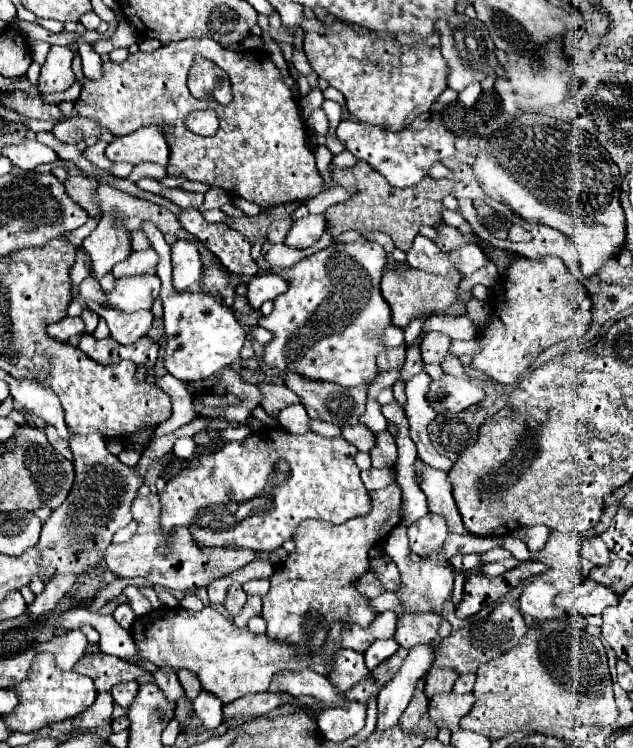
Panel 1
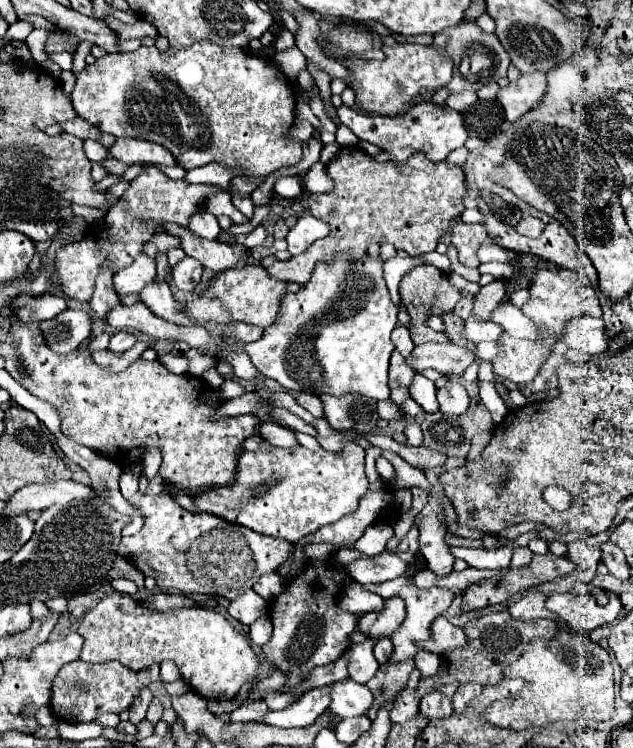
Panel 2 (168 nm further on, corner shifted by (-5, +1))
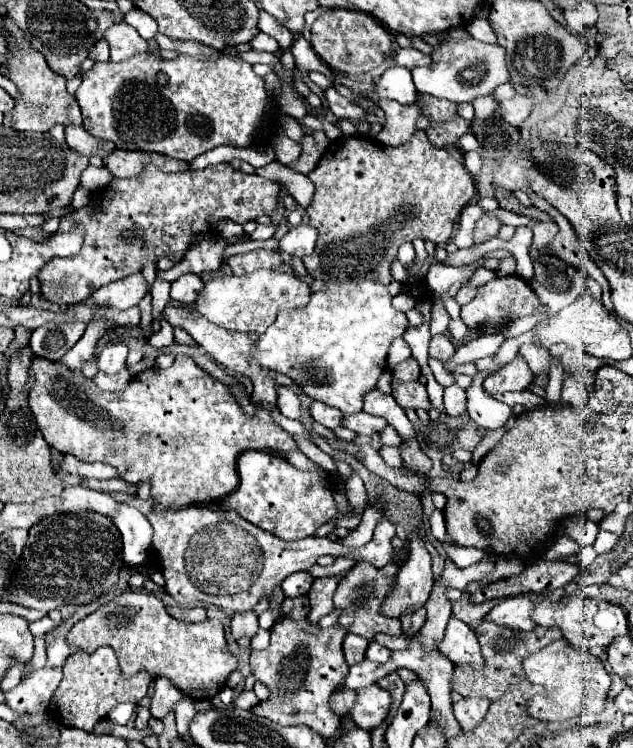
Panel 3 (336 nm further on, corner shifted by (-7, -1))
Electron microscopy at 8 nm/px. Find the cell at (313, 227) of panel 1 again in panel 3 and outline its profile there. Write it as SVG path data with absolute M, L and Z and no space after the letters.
M297 225L287 231L285 237L279 239L279 251L285 251L295 257L305 257L313 253L317 241L317 229L311 225Z

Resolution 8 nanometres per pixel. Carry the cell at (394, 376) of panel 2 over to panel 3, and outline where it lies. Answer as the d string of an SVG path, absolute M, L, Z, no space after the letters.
M409 381L409 383L395 383L393 385L393 397L403 409L431 409L427 389L419 381Z

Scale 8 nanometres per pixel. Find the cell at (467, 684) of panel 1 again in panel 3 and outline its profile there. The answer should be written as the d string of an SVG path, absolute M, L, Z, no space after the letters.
M463 699L453 705L455 717L463 731L471 731L473 727L477 727L483 721L487 709L489 709L489 699Z

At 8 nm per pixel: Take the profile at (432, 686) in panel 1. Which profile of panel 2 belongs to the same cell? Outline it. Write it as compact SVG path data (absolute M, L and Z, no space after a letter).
M431 691L427 693L421 703L419 703L419 711L427 717L427 719L435 719L435 717L447 717L453 713L453 705L451 705L451 697L443 695L441 691Z

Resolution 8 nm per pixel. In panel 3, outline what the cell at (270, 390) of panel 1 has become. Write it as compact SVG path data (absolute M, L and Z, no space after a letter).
M313 401L309 411L311 411L311 417L317 423L321 423L321 425L325 425L329 429L335 429L335 427L339 427L343 423L343 413L339 413L339 409L333 409L333 407L323 405L319 401Z

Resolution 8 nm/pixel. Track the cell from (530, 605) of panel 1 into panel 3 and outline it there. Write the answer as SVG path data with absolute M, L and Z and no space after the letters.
M525 595L505 597L485 615L485 619L503 627L517 629L517 631L531 631L535 629L535 623L531 619L533 607L535 607L533 601Z

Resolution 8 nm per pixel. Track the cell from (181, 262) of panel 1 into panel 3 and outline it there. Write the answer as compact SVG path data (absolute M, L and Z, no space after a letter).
M185 273L171 283L171 299L181 305L193 305L201 289L203 289L201 277L197 277L195 273Z

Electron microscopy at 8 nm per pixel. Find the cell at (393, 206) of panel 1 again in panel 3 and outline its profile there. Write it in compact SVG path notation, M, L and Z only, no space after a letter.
M417 131L411 141L401 147L387 147L367 137L339 137L329 143L319 165L307 177L315 185L307 215L309 223L319 231L315 253L303 257L309 275L327 283L379 281L391 295L401 291L401 283L391 277L391 263L397 257L399 245L415 237L433 241L435 245L447 243L461 209L475 197L473 177L465 165L453 159L445 149L435 149L425 131Z

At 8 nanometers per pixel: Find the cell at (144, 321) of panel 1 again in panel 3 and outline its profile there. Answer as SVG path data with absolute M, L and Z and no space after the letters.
M111 343L97 355L97 365L103 373L115 375L125 367L125 359L127 359L127 345Z

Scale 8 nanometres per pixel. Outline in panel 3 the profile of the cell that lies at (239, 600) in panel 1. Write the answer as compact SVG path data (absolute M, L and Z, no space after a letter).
M253 611L235 613L231 619L231 633L239 641L241 637L253 637L257 633L257 615Z

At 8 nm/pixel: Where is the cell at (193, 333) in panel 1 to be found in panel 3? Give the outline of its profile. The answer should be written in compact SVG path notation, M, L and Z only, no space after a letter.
M277 387L279 399L277 399L277 407L279 411L289 417L299 421L301 419L301 405L299 405L299 397L295 395L295 391L291 387Z

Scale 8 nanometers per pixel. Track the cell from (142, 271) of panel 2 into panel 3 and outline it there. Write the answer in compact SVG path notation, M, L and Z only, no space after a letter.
M133 273L131 277L99 287L89 297L89 301L99 307L107 307L107 309L129 309L137 305L145 297L145 293L147 293L147 287L145 287L143 275Z

